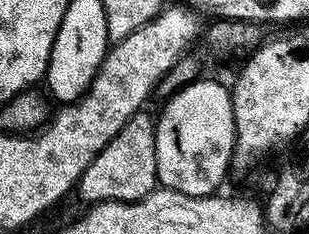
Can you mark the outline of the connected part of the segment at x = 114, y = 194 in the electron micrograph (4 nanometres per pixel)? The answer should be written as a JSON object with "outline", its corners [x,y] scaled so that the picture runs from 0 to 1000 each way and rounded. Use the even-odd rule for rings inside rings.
{"outline":[[[463,466],[440,479],[421,513],[337,620],[337,637],[272,722],[252,761],[246,833],[269,850],[269,872],[307,868],[437,868],[479,825],[492,825],[515,795],[511,709],[505,705],[505,568],[502,496]]]}

